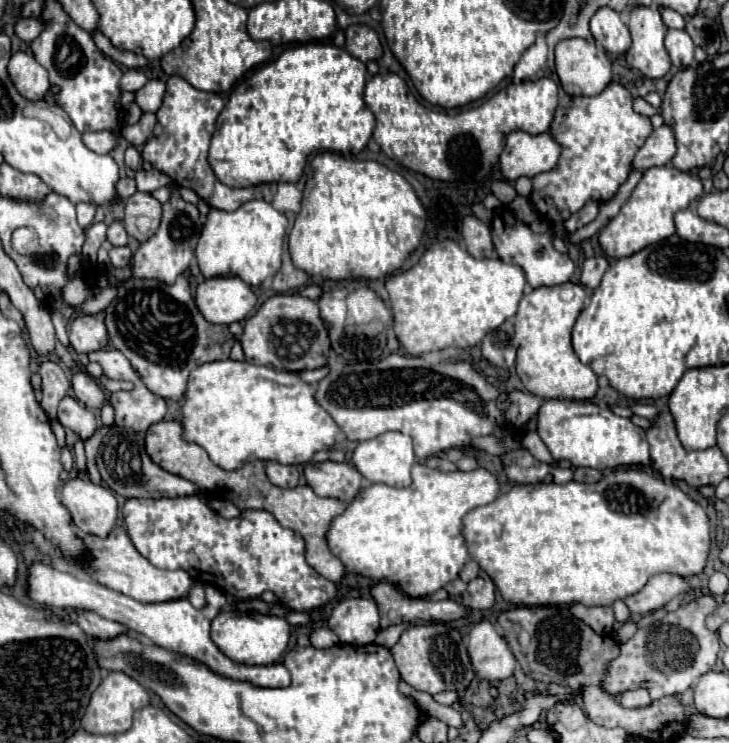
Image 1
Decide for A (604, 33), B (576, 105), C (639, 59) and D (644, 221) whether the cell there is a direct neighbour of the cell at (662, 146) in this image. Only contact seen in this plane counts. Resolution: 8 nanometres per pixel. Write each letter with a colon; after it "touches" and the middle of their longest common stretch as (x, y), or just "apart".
A: apart
B: touches (640, 147)
C: apart
D: touches (656, 166)

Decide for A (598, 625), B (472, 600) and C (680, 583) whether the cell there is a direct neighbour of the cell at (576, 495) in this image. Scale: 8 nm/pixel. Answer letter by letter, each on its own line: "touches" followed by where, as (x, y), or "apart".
A: touches (591, 606)
B: touches (493, 582)
C: touches (657, 575)

